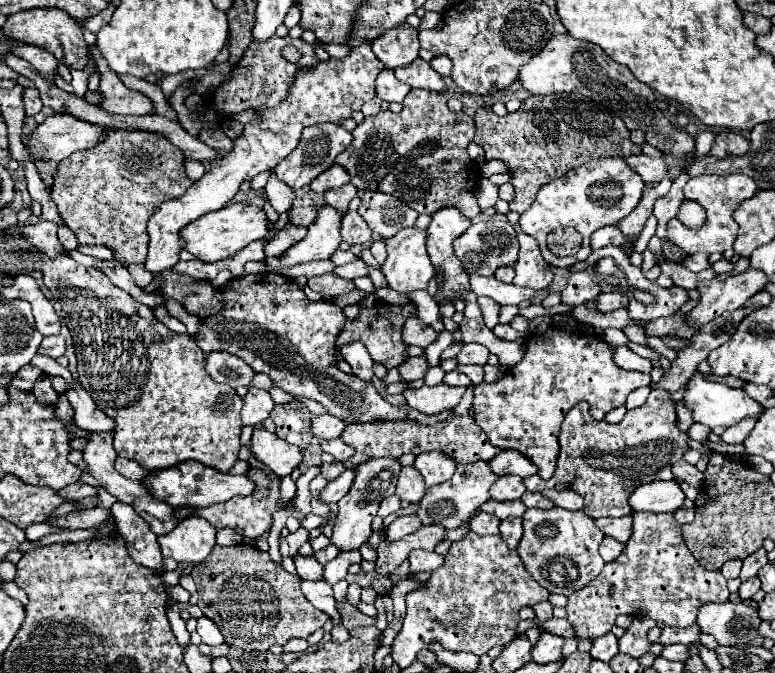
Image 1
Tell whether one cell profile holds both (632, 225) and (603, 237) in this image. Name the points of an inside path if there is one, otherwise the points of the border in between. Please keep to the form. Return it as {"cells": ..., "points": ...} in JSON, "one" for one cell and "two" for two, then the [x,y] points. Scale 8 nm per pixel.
{"cells":"two","points":[[616,226],[619,227],[622,233],[624,233],[624,235],[628,238],[632,238],[633,236],[637,237]]}

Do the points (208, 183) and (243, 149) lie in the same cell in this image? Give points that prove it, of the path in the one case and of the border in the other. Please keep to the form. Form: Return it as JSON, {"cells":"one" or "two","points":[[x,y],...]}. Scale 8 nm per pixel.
{"cells":"one","points":[[228,167]]}

